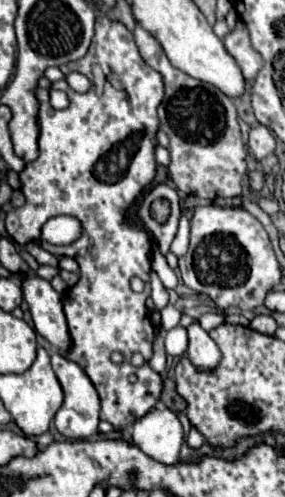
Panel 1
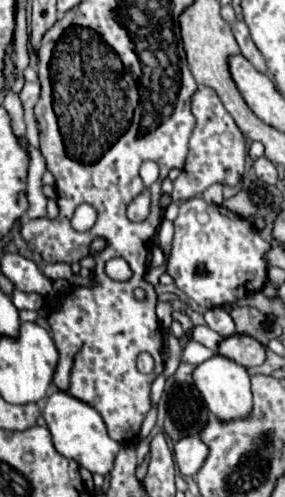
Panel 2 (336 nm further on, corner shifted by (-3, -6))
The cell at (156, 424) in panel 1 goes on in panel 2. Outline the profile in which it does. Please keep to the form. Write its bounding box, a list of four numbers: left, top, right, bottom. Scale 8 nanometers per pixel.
[175,436,207,476]

